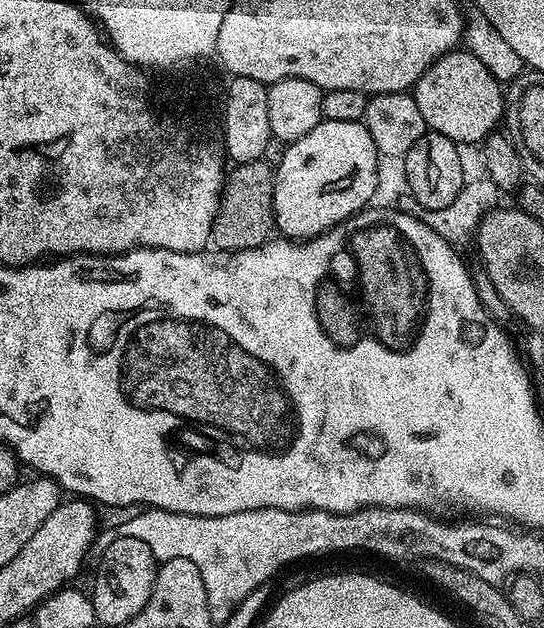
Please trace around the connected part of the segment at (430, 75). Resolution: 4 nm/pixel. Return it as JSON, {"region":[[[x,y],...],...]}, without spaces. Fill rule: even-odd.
{"region":[[[452,51],[433,62],[415,84],[413,96],[417,107],[421,107],[421,119],[425,119],[428,130],[445,135],[460,147],[478,146],[490,133],[496,132],[495,124],[505,117],[504,86],[468,51]]]}

